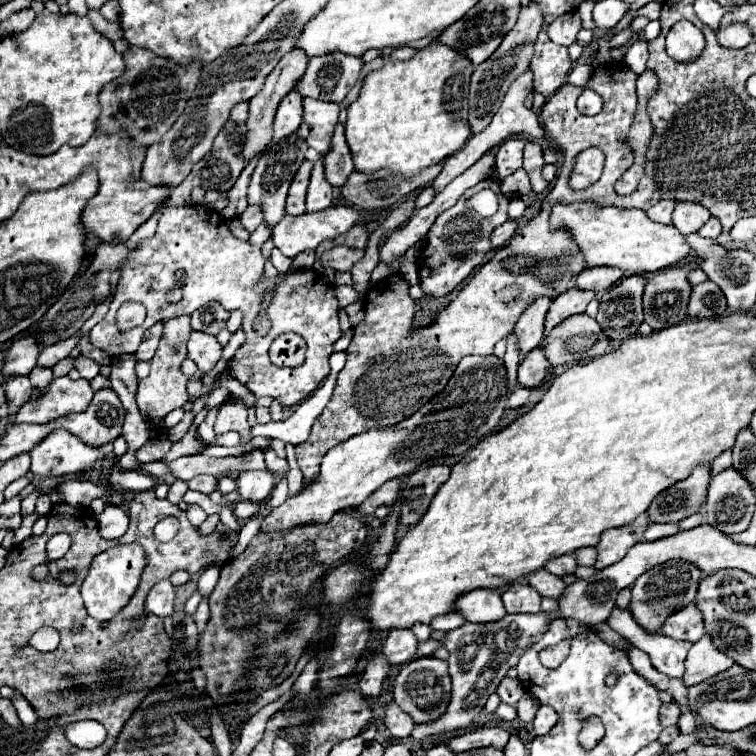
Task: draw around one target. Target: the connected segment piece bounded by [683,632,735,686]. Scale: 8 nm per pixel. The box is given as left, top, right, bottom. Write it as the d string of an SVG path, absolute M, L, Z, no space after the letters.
M707 632L697 644L693 644L693 648L687 654L683 682L685 682L685 686L699 684L699 682L727 670L733 664L735 664L733 658L725 656L719 648L715 648L713 636Z

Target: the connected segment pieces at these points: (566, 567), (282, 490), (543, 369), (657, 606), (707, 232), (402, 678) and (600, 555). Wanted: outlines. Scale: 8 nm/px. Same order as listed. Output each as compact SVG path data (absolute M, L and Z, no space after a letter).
M565 554L565 556L557 556L553 560L549 560L545 564L545 570L549 570L555 576L565 576L565 574L573 574L577 568L577 562L573 558L573 554Z
M281 480L281 482L273 488L273 494L271 494L269 504L271 504L273 508L277 508L277 506L281 506L285 500L287 500L287 480Z
M537 348L523 358L519 366L519 384L523 388L537 388L543 382L549 368L549 362L545 362L543 356L545 354L541 354L541 348Z
M669 560L665 564L651 568L649 572L641 574L635 580L635 584L631 586L633 600L631 600L629 608L631 608L635 622L649 632L659 632L661 622L665 622L665 618L669 614L673 614L673 610L681 610L681 606L685 602L693 600L693 596L699 588L699 580L701 580L701 570L685 560Z
M709 218L709 222L699 230L699 234L705 238L717 238L721 234L721 222L717 218Z
M433 656L429 658L417 658L409 664L405 664L399 672L399 676L393 682L393 700L405 710L417 724L433 722L441 718L447 710L451 698L451 676L447 672L447 662L437 660Z
M641 514L629 526L605 530L597 544L597 562L593 568L601 570L619 562L631 546L635 546L637 542L643 542L643 532L647 526L649 526L647 514Z

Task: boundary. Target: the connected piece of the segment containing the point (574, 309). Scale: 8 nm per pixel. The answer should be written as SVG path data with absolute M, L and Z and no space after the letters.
M571 288L565 294L561 294L559 298L555 298L551 302L551 308L549 308L547 318L545 318L545 334L549 334L565 318L585 312L585 308L593 300L593 296L595 296L595 292L591 292L591 290Z

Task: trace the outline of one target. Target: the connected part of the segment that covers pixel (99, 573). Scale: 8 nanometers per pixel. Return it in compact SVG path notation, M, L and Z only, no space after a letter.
M139 544L115 546L99 554L97 560L93 560L89 574L81 586L81 596L85 600L87 612L99 622L109 622L111 618L115 618L133 598L145 566L147 566L147 556Z

